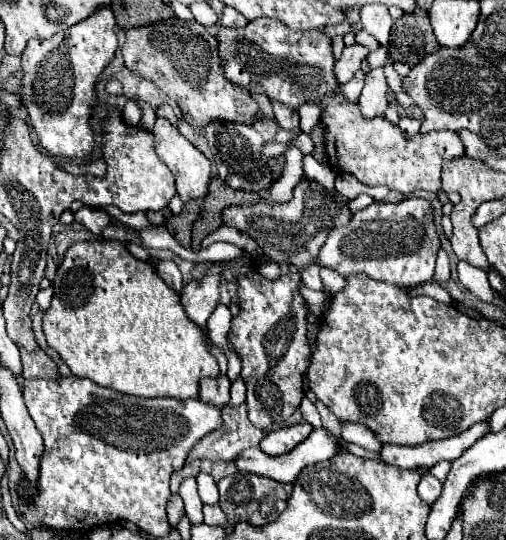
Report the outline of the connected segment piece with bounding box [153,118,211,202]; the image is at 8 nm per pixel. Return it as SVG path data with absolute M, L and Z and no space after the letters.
M157 118L155 128L153 128L153 136L155 136L155 152L157 152L157 156L175 174L177 192L179 192L181 200L187 202L191 198L197 198L197 194L207 194L207 184L211 180L211 162L187 138L183 138L179 134L179 130L165 118Z

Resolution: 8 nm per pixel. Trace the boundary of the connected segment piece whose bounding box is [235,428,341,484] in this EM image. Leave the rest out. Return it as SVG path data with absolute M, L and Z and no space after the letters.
M317 428L313 430L305 442L301 442L299 446L295 446L289 454L281 454L281 456L269 456L265 454L261 448L249 448L245 452L239 454L239 458L235 460L237 462L237 468L241 472L251 472L251 474L259 474L259 476L267 476L267 478L273 478L277 482L285 482L285 484L293 484L297 474L305 468L305 466L311 466L311 464L317 464L317 462L325 462L329 458L333 458L333 454L339 454L341 452L341 446L339 446L339 440L335 436L331 436L325 428Z

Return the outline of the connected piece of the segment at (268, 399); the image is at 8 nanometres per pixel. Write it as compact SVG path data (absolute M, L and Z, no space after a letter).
M259 272L239 276L239 306L241 312L231 320L229 342L241 356L241 376L247 386L249 420L267 430L273 422L283 422L301 404L301 374L307 368L311 348L307 342L307 308L299 296L301 276L291 272L271 282Z

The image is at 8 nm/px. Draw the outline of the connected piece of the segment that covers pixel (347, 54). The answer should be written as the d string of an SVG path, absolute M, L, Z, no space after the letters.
M353 44L353 46L347 46L341 54L341 58L337 60L335 64L335 76L341 84L345 84L347 80L353 78L353 74L359 70L361 62L367 58L369 50L365 46L359 46L359 44Z

